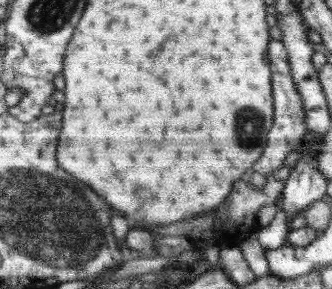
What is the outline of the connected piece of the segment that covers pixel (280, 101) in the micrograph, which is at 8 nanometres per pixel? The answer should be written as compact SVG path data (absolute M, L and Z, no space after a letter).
M273 40L268 46L268 60L270 60L270 70L272 70L272 97L274 104L274 124L270 130L269 142L266 144L265 151L261 158L254 164L254 172L268 178L278 172L278 168L284 164L284 158L302 144L304 132L306 132L305 106L302 106L301 94L298 94L299 88L294 82L290 63L288 60L288 51L285 43Z

